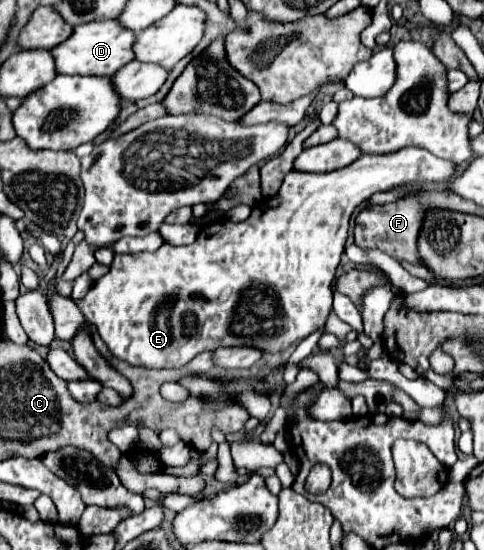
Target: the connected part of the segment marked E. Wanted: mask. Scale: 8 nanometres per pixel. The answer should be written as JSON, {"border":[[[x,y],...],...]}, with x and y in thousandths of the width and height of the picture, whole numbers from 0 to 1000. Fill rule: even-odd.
{"border":[[[839,267],[814,282],[744,282],[731,296],[723,296],[723,304],[698,307],[698,311],[682,311],[674,318],[632,318],[632,315],[616,315],[616,311],[599,311],[587,322],[587,333],[579,340],[579,347],[558,358],[545,362],[541,369],[533,369],[521,380],[521,391],[508,402],[483,405],[475,398],[450,398],[438,405],[426,405],[426,413],[413,416],[405,438],[397,445],[343,445],[331,449],[318,460],[277,460],[277,464],[236,464],[236,475],[227,482],[227,493],[219,500],[211,500],[202,511],[194,511],[194,518],[186,522],[186,529],[153,547],[165,565],[174,569],[174,576],[194,587],[202,595],[202,605],[211,613],[211,620],[223,627],[227,642],[244,653],[264,656],[269,664],[285,664],[285,667],[302,667],[302,671],[372,671],[384,660],[393,660],[409,642],[417,638],[442,638],[450,631],[525,631],[537,635],[545,642],[583,642],[591,638],[603,624],[632,616],[640,605],[661,602],[674,595],[674,580],[686,565],[686,504],[694,496],[694,485],[702,478],[711,445],[715,445],[715,427],[719,427],[719,402],[727,384],[756,365],[760,358],[769,358],[781,347],[802,347],[814,344],[822,336],[876,336],[876,333],[913,333],[926,329],[938,315],[938,300],[921,296],[917,289],[905,289],[897,282],[888,282],[884,275],[872,275],[864,267]]]}

